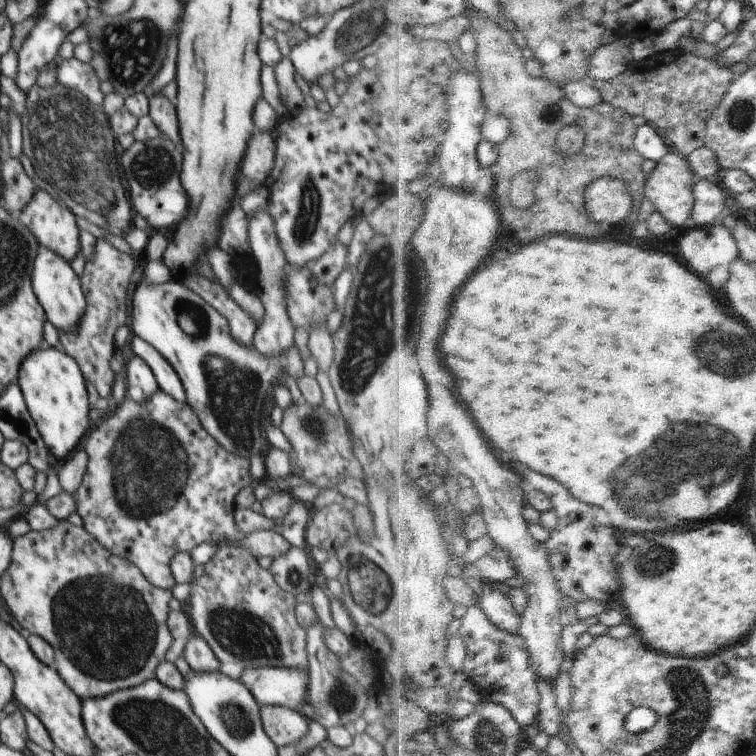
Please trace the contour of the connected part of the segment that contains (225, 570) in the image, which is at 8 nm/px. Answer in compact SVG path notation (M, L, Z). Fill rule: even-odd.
M223 544L205 564L204 576L191 584L190 622L194 633L202 637L221 662L221 672L239 680L242 671L256 667L309 668L307 630L300 626L295 615L296 597L282 590L270 571L263 568L248 549L242 545Z

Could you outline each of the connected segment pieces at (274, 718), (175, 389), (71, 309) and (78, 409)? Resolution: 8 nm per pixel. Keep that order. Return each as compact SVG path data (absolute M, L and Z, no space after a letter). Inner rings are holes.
M261 706L261 721L277 747L295 745L304 738L309 727L298 710L285 706Z
M134 334L131 337L133 352L140 357L152 369L156 377L159 390L169 394L172 398L180 402L186 401L186 393L182 381L179 380L178 373L174 367L145 340Z
M39 247L33 268L33 289L38 302L45 310L47 320L62 333L76 333L87 309L87 300L81 289L81 282L70 262L54 251Z
M46 344L31 351L20 365L17 383L28 412L54 460L68 458L80 448L88 434L86 430L90 428L88 412L91 406L85 381L81 368L70 355Z

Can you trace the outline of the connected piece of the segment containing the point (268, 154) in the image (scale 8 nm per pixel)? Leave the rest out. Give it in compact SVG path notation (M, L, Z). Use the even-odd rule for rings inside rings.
M256 134L250 140L250 146L246 150L246 158L242 162L242 174L248 180L264 184L268 182L269 174L275 161L275 140L270 134Z

